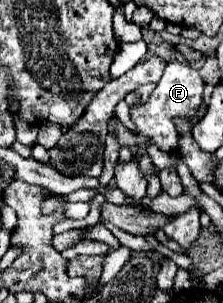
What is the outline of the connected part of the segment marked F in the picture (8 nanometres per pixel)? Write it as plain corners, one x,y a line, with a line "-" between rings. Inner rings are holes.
169,62
163,78
157,82
155,90
151,92
149,100
141,106
131,108
131,120
137,126
135,132
127,130
125,124
121,124
117,120
117,116
113,116
109,120
109,134
113,134
113,138
119,142
119,146
127,146
133,154
133,158
139,162
139,170
143,172
143,176
149,180
155,174
155,166
153,160
147,152
149,144
155,144
159,150
167,152
167,150
175,150
179,146
179,130
175,124
175,118
185,118
187,122
195,122
197,114
199,114
199,106
203,102
203,80
199,76
199,72
195,68
191,68
189,64
179,64
179,62

